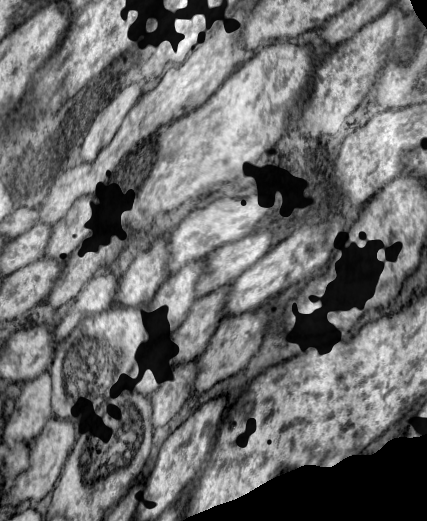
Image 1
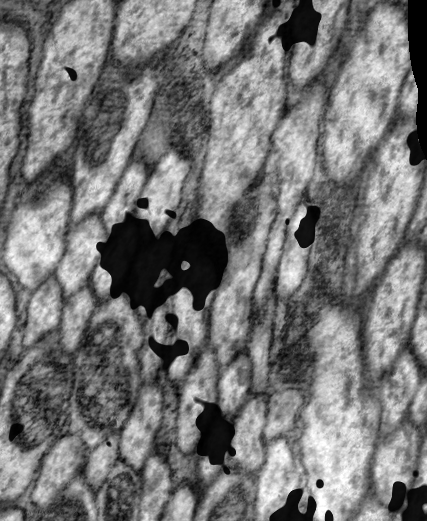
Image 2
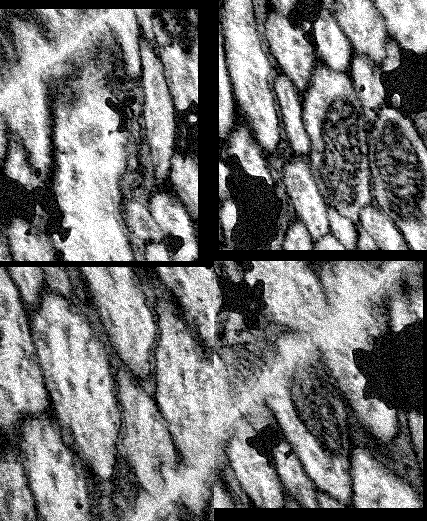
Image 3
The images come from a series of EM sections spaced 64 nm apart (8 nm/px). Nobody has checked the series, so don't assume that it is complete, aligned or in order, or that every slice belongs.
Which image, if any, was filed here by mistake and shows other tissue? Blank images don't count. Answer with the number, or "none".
none

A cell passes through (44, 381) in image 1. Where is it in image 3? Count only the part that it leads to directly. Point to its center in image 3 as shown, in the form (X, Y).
(341, 227)

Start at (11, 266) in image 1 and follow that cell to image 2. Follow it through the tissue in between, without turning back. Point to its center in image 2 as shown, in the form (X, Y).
(235, 387)

